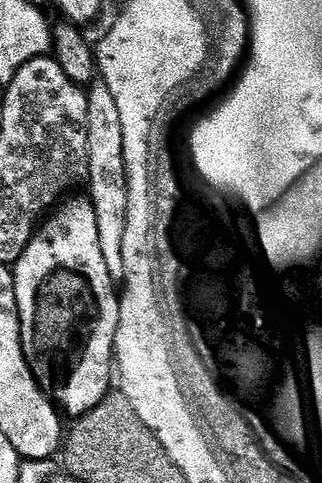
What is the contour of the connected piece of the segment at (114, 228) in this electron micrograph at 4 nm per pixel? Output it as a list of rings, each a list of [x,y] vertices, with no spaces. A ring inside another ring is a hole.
[[[96,79],[91,86],[87,89],[87,164],[90,167],[90,172],[88,173],[87,189],[90,188],[90,195],[88,195],[89,201],[94,208],[94,216],[98,216],[98,244],[102,244],[102,250],[106,252],[118,252],[118,248],[122,248],[122,240],[126,236],[126,216],[128,215],[128,172],[124,164],[124,154],[123,154],[123,143],[122,143],[122,125],[120,121],[119,111],[116,107],[116,101],[112,96],[112,92],[107,88],[103,79]]]

